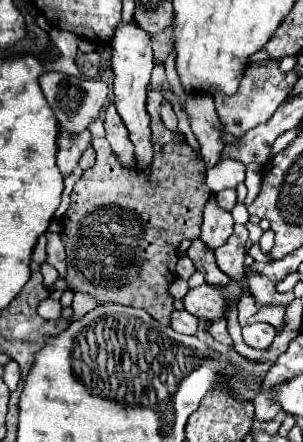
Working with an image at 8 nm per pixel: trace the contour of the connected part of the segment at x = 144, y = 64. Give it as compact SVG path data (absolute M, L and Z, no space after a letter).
M134 22L118 24L110 48L112 48L112 68L114 68L114 106L124 126L130 132L136 164L142 164L142 168L146 168L146 164L150 164L150 160L154 158L150 142L150 116L146 112L146 86L150 82L150 74L154 68L150 36L142 32Z

